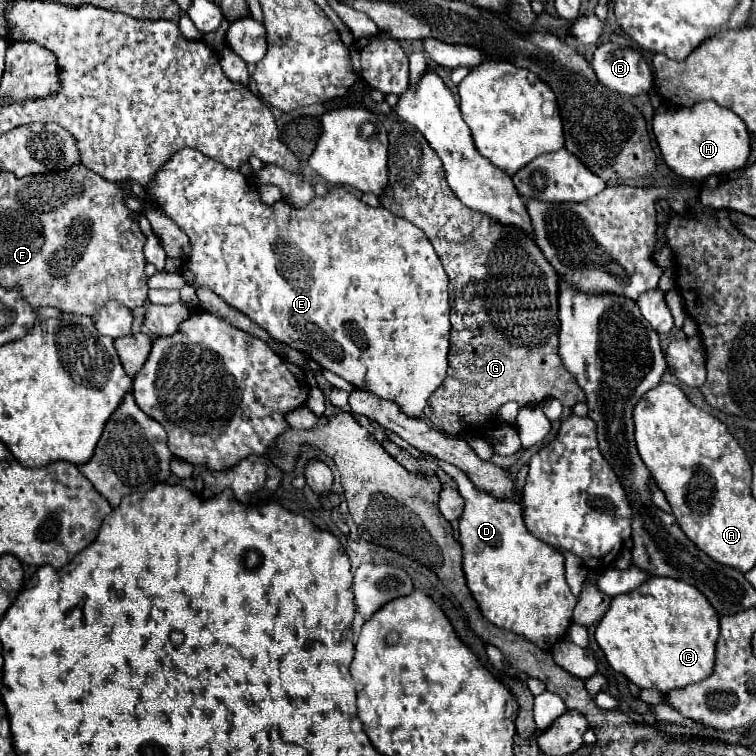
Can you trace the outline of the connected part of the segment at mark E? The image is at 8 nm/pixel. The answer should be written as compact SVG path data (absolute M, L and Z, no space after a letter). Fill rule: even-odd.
M179 150L173 154L161 170L153 176L145 192L153 198L155 206L159 206L175 224L181 226L181 230L187 234L191 242L191 252L187 258L183 258L181 276L185 282L191 282L195 288L209 288L217 296L221 296L229 306L243 312L249 320L259 324L271 338L303 350L311 354L315 362L319 362L325 370L331 370L333 374L345 378L359 390L367 390L375 394L377 398L391 400L399 406L399 410L409 418L421 418L423 408L427 406L429 396L443 384L447 374L447 352L449 352L449 298L447 298L447 274L439 262L439 256L435 254L433 246L427 242L425 234L413 226L411 222L393 216L385 208L371 208L365 202L361 202L357 196L353 196L347 188L335 186L325 198L315 198L305 208L295 208L287 204L285 200L275 202L273 206L267 206L261 202L261 194L255 186L249 184L249 180L239 170L229 170L221 162L201 154L199 150Z

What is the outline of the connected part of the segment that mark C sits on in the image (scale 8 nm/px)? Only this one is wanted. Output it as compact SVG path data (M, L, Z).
M649 576L639 588L615 596L595 628L609 666L639 688L669 692L701 682L713 672L719 618L707 598L675 578Z

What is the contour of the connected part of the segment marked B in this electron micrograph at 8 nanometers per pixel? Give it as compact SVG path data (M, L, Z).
M603 42L595 50L591 66L601 84L625 96L637 96L641 92L647 92L653 84L649 64L631 46Z

